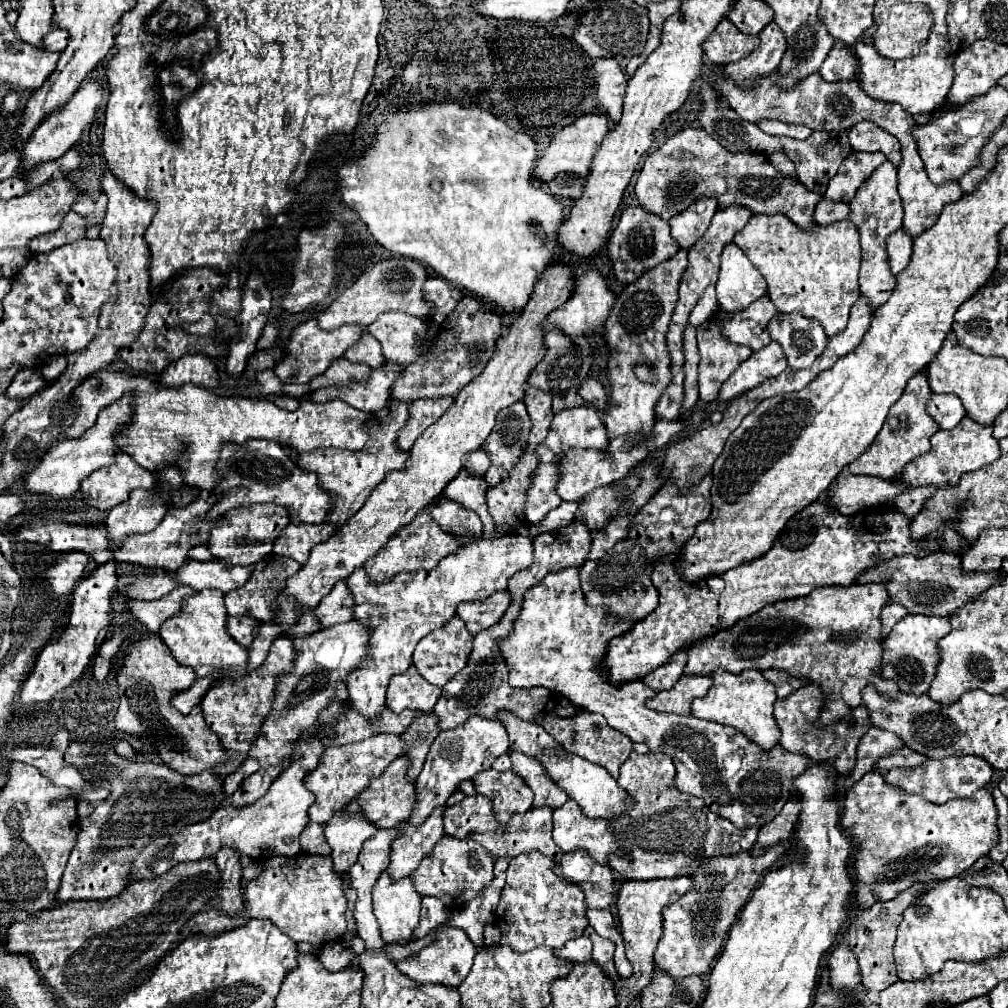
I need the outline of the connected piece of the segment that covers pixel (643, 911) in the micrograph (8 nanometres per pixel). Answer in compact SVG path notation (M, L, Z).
M656 878L656 880L628 880L622 884L618 894L618 918L622 928L622 938L626 944L626 958L634 966L634 974L628 980L616 982L616 996L644 990L652 982L654 974L654 962L652 954L656 950L656 944L662 936L662 910L670 904L682 898L692 886L690 878Z

